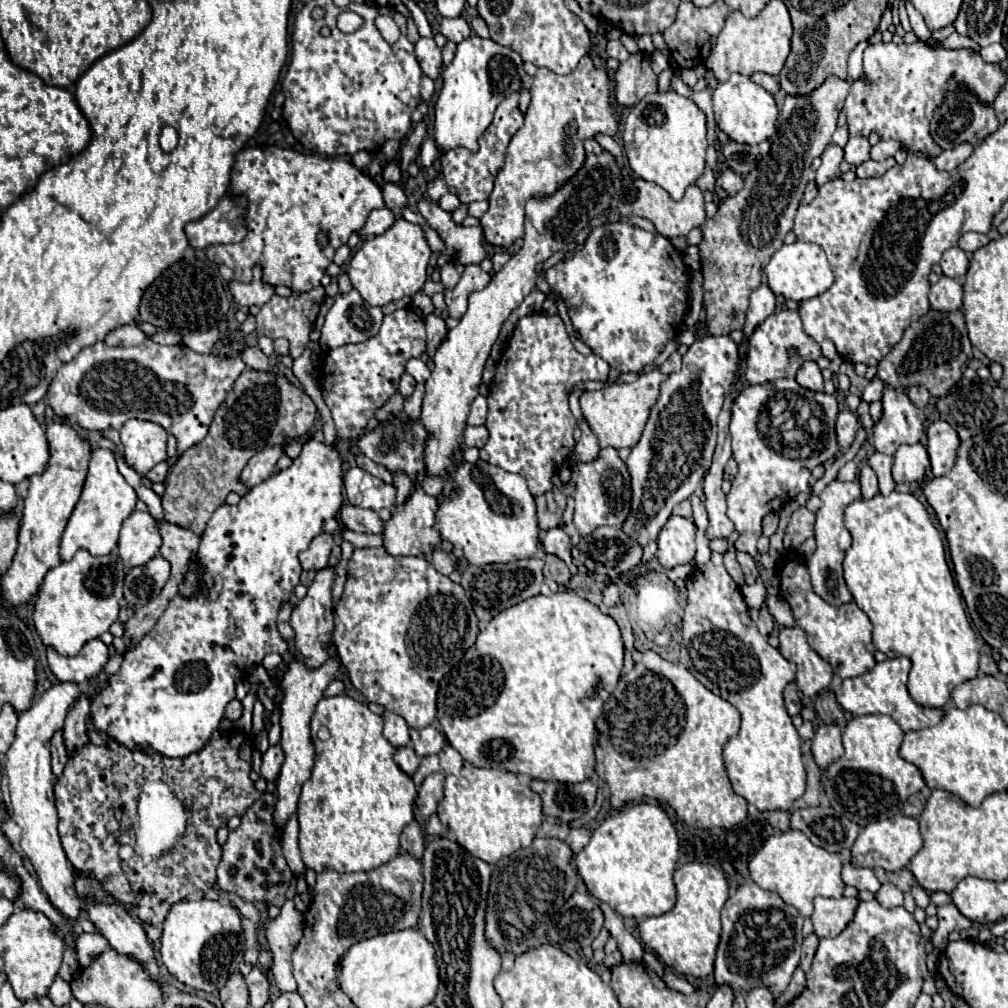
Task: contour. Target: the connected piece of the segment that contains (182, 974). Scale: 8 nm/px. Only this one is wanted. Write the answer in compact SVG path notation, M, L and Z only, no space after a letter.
M179 901L171 907L165 919L159 953L163 965L177 981L195 991L213 993L227 981L227 977L243 959L245 937L241 929L241 917L233 907L223 907L219 901Z

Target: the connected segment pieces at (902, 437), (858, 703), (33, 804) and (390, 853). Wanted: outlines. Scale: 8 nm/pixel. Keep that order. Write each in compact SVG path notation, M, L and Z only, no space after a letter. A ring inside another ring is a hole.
M883 389L883 415L873 427L873 447L879 453L893 455L901 443L919 443L925 435L925 413L911 403L903 389Z
M895 657L895 659L887 659L883 663L877 663L869 673L853 677L853 679L845 679L843 685L835 691L837 703L853 715L873 715L873 713L891 715L905 733L933 727L935 723L939 723L943 719L945 709L943 707L937 707L937 709L923 707L911 699L911 695L907 691L909 669L911 669L911 661L907 657Z
M59 683L43 693L27 711L19 715L17 737L7 751L7 777L9 777L9 793L11 793L11 817L21 827L19 847L23 855L33 863L39 885L47 893L51 905L65 915L67 919L75 919L81 913L81 899L75 895L75 873L63 853L59 835L57 835L57 811L53 797L55 775L51 771L51 753L49 741L57 729L63 727L65 715L71 703L81 693L75 683Z
M347 695L323 697L311 719L311 737L315 743L315 765L311 777L305 781L299 797L299 847L301 859L307 869L315 873L337 871L373 871L399 855L399 837L403 827L413 821L413 805L417 789L407 773L393 761L395 747L383 737L383 719L369 711L365 703L359 703ZM319 727L327 727L331 737L327 741L317 739Z

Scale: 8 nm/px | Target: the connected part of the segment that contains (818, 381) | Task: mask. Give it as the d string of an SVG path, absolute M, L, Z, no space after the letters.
M807 361L799 367L797 371L797 383L805 389L811 391L821 391L823 389L823 377L821 377L821 369L815 361Z

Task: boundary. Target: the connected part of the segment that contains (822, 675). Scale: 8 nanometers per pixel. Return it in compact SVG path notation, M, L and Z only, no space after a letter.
M787 627L779 633L779 651L785 659L797 665L797 687L805 697L815 697L827 689L833 679L833 669L807 643L807 635L799 627Z

